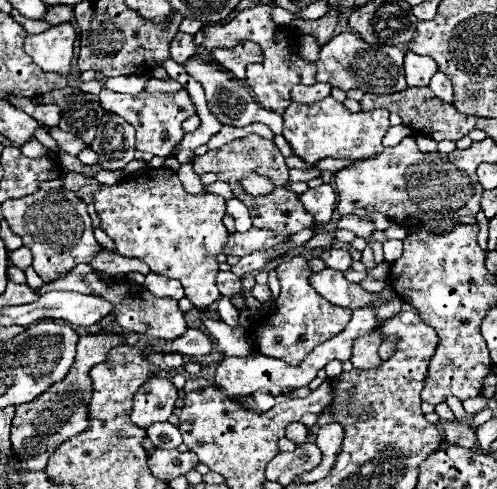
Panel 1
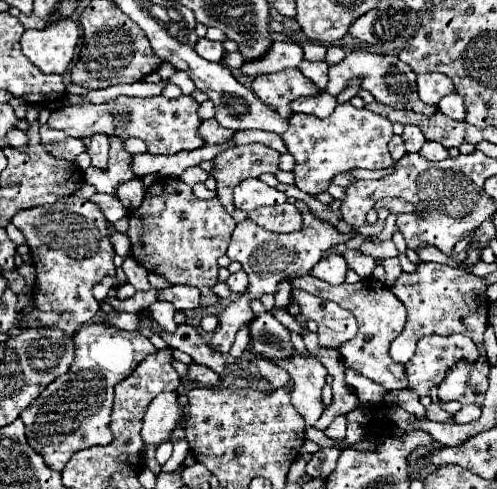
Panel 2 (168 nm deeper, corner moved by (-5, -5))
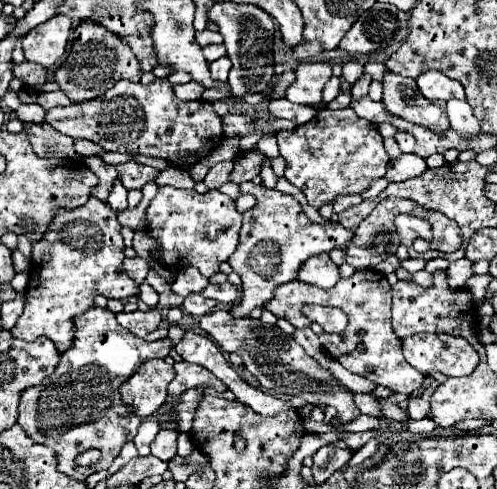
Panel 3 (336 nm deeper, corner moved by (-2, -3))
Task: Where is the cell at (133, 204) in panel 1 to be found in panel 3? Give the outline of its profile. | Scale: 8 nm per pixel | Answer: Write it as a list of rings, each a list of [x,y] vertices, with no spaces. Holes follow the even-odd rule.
[[[158,187],[156,197],[148,207],[148,235],[160,243],[162,263],[168,269],[180,269],[184,265],[198,267],[200,273],[210,279],[218,273],[222,261],[228,261],[238,247],[242,227],[242,213],[236,211],[236,201],[220,191],[206,191],[204,195],[194,189]]]

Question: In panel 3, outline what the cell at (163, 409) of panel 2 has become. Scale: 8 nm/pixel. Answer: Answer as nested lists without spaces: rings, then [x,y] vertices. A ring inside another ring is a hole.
[[[162,429],[156,435],[156,439],[152,441],[152,445],[150,445],[152,447],[152,455],[168,463],[172,457],[176,457],[176,437],[178,437],[176,431]]]

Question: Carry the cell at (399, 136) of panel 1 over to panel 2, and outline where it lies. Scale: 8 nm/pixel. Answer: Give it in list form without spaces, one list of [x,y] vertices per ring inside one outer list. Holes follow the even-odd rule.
[[[395,135],[391,141],[389,141],[389,151],[391,151],[391,157],[397,161],[401,159],[407,151],[405,151],[405,143],[403,143],[403,137],[401,135]]]

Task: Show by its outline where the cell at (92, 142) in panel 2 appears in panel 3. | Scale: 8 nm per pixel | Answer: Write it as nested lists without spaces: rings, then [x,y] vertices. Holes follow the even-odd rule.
[[[88,157],[84,163],[86,163],[86,165],[90,167],[90,171],[94,171],[94,173],[98,175],[98,179],[100,179],[100,185],[94,189],[94,197],[98,197],[100,201],[106,201],[106,199],[108,199],[108,193],[112,191],[114,181],[116,181],[116,169],[114,169],[112,165],[104,163],[100,157]]]

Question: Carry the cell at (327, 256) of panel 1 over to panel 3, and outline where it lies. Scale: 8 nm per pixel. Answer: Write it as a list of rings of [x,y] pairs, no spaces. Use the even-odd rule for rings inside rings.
[[[312,255],[298,269],[298,279],[310,285],[318,285],[322,289],[330,289],[340,279],[340,273],[328,255]]]

